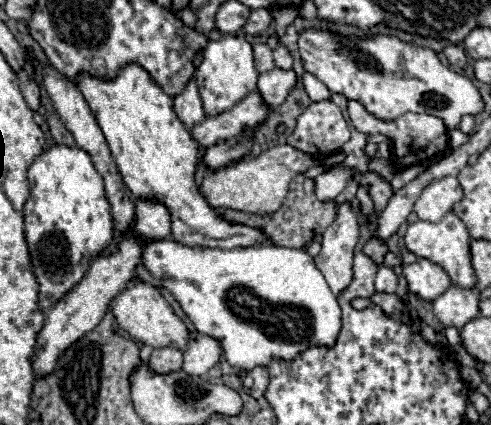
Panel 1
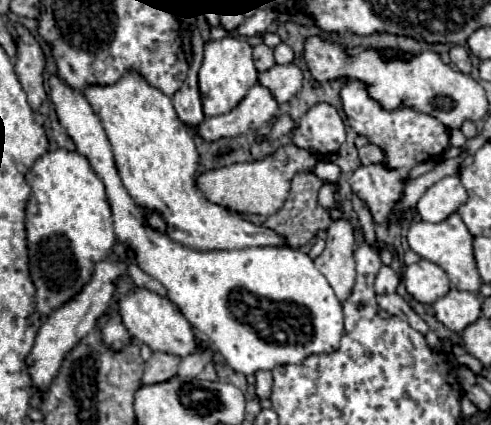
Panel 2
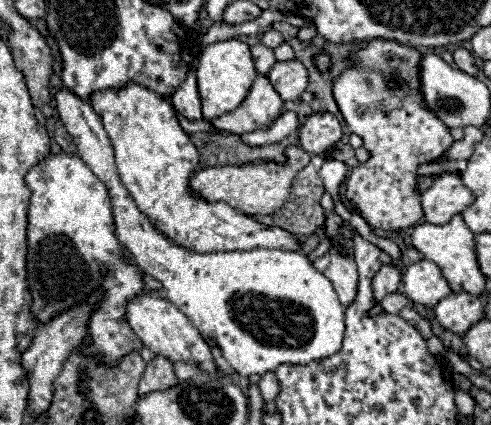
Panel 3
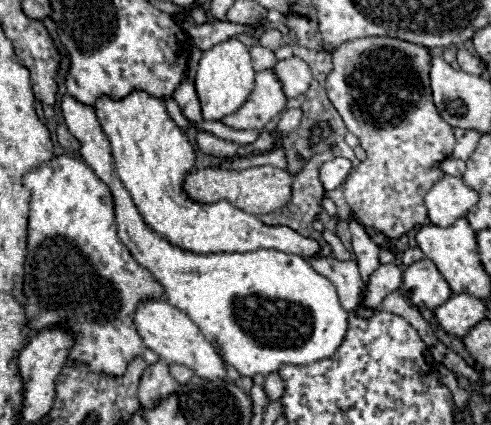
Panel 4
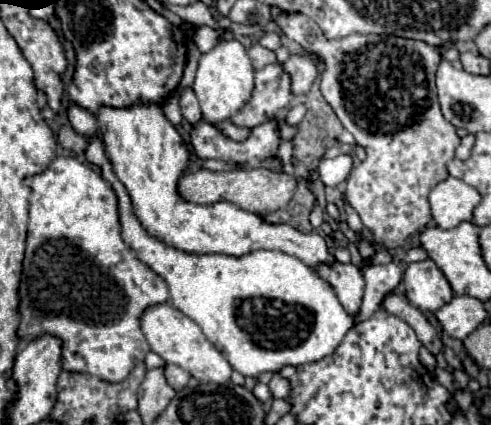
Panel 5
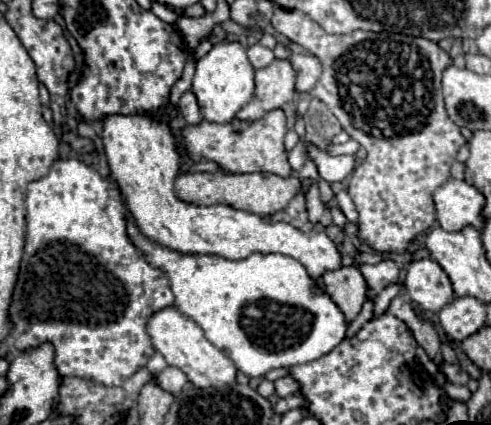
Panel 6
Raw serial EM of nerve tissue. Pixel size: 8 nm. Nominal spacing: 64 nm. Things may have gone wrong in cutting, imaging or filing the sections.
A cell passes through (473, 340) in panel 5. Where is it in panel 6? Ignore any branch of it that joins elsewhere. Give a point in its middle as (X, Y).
(486, 349)

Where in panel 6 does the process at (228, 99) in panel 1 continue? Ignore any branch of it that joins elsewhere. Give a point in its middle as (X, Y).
(224, 83)

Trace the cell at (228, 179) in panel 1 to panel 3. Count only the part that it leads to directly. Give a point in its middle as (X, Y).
(257, 190)

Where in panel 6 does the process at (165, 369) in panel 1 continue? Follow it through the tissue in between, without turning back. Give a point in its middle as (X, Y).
(154, 403)

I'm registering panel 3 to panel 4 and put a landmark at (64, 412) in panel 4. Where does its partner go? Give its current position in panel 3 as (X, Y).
(64, 412)

